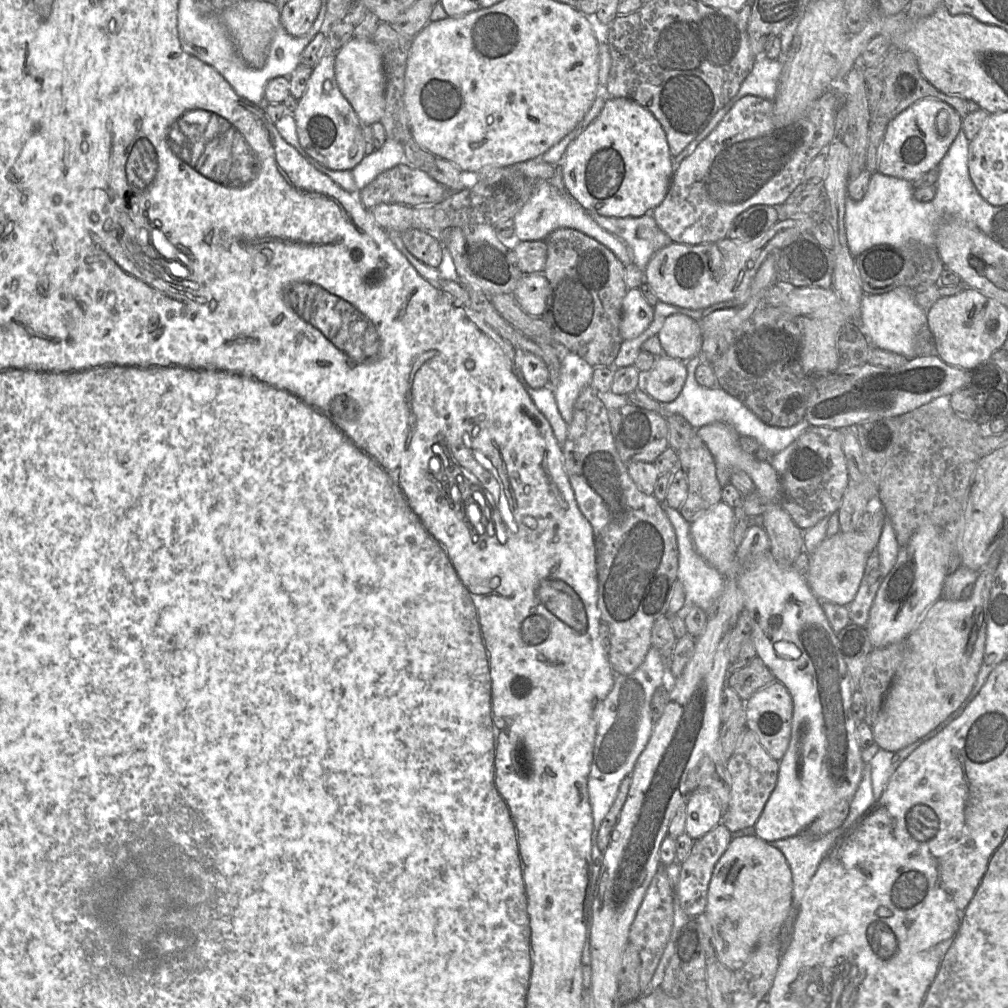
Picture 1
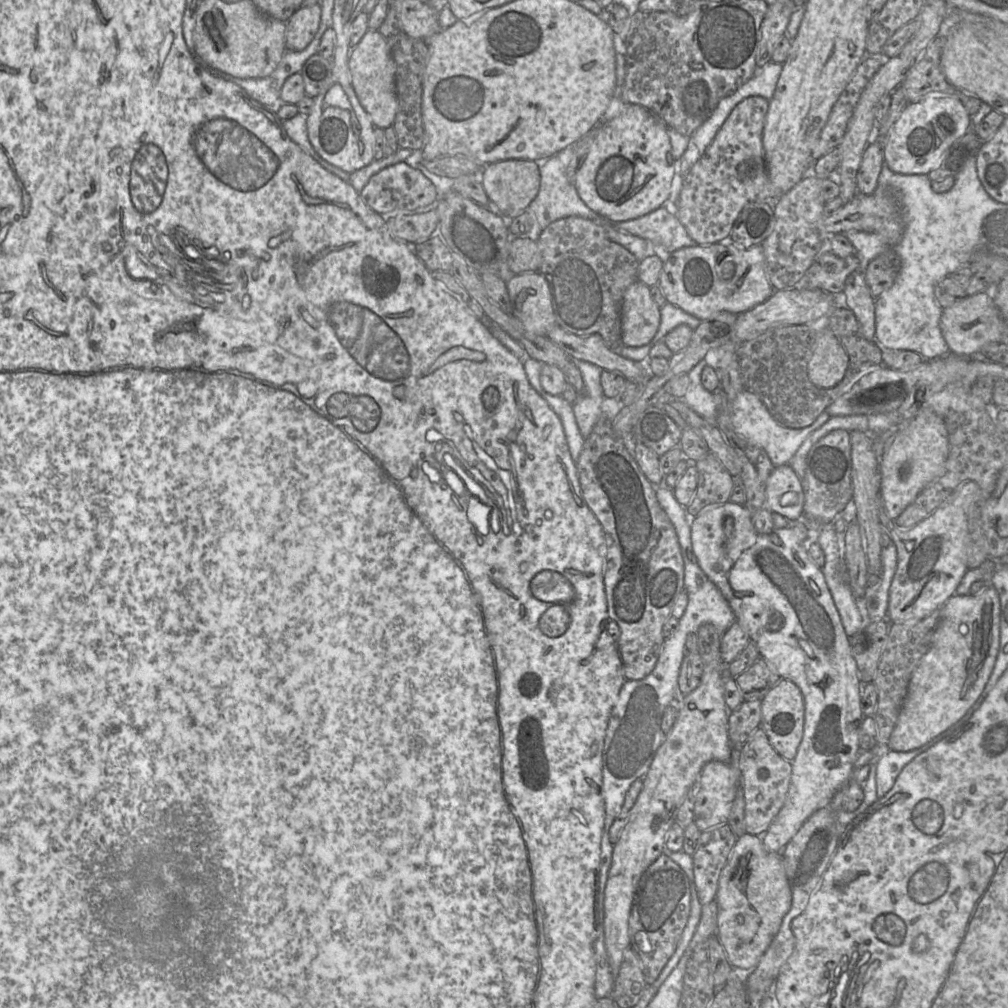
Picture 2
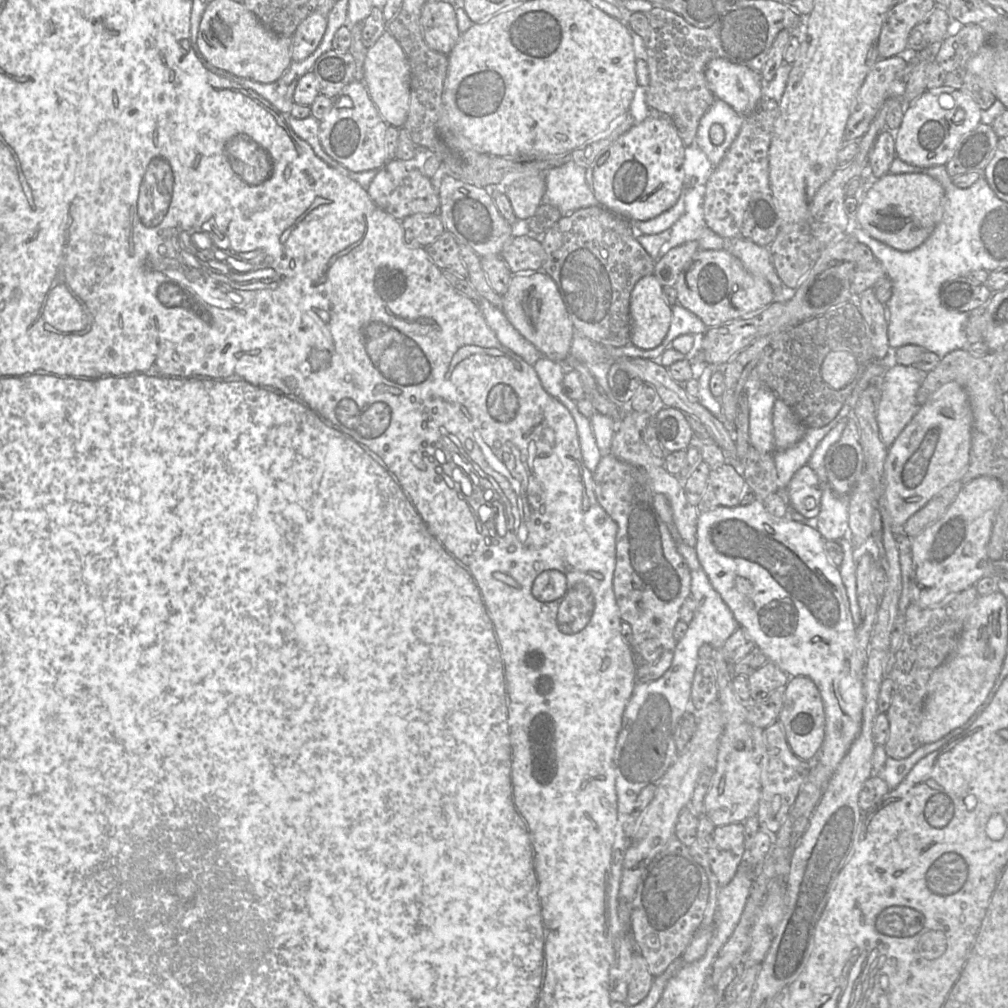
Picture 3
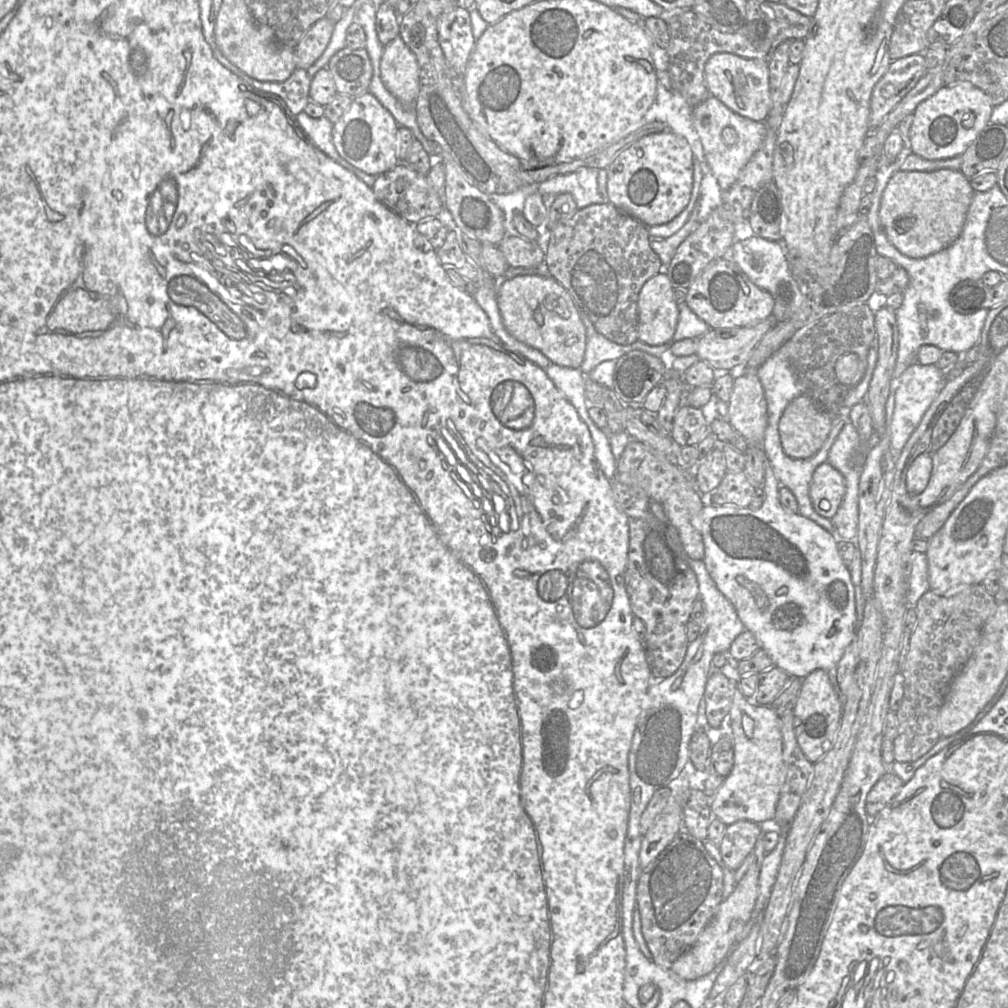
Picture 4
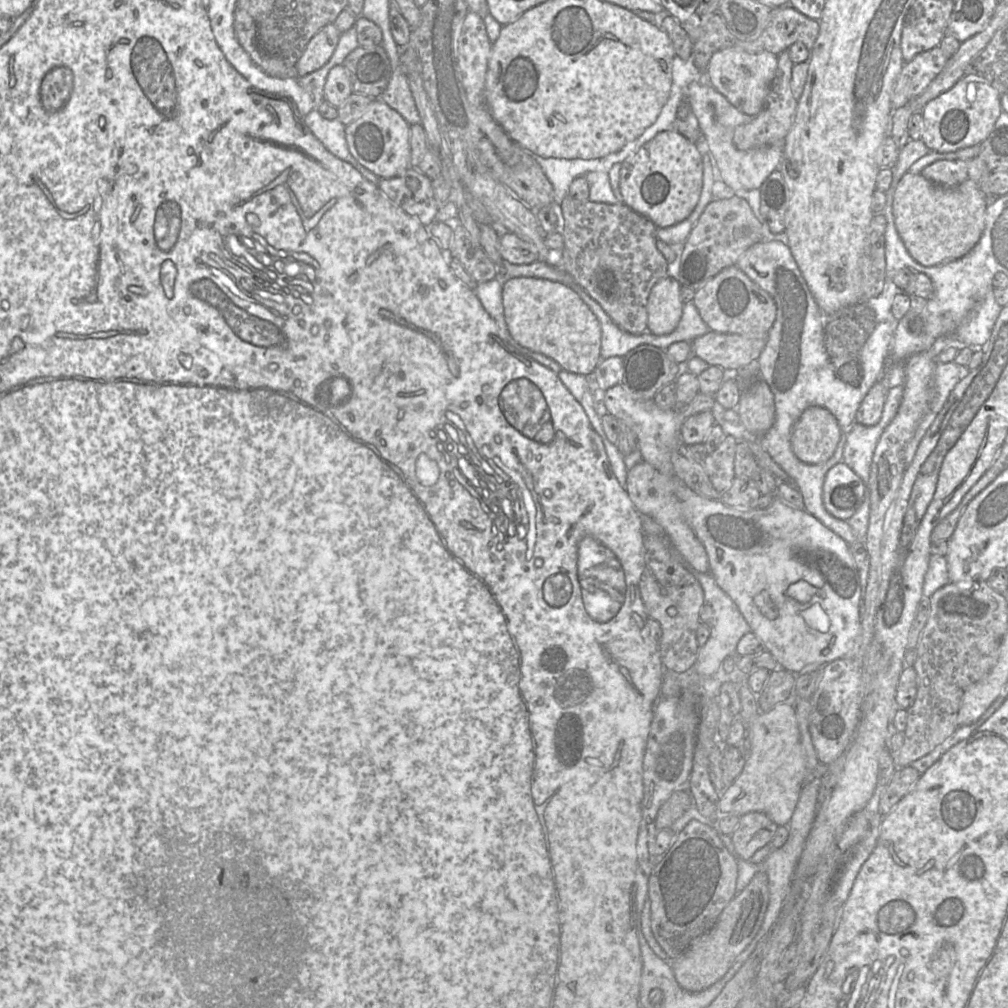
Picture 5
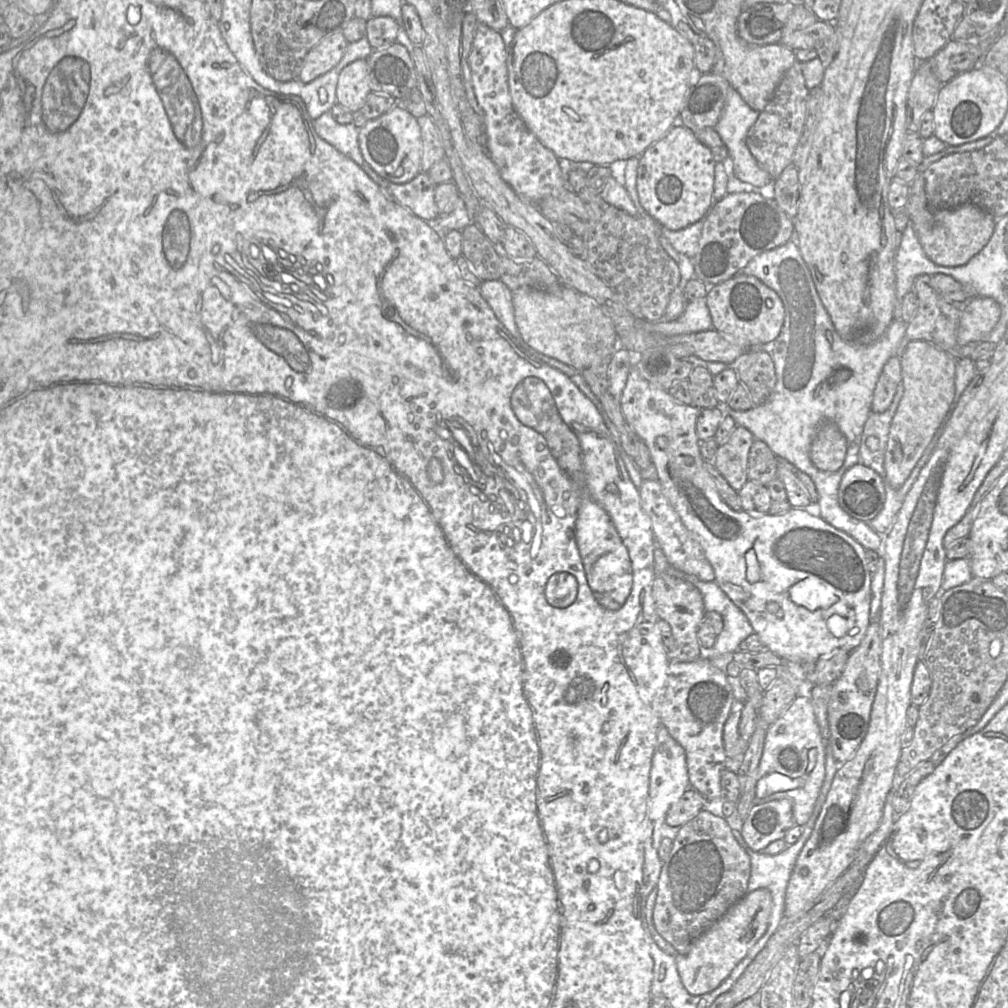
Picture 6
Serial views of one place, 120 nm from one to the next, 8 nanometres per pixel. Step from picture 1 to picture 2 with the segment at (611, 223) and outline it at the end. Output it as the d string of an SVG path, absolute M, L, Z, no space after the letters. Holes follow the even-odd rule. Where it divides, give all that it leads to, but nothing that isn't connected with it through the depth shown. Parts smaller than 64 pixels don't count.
M668 200L663 206L665 208L659 208L636 219L613 223L613 225L620 232L647 239L645 253L647 257L657 256L653 253L653 243L660 244L669 252L697 245L676 217L675 204Z

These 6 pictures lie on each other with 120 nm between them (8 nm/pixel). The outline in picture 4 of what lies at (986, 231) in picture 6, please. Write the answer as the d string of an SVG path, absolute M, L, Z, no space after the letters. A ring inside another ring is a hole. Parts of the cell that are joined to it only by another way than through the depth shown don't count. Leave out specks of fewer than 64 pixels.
M960 170L898 171L883 191L879 208L880 224L889 242L903 255L923 258L948 247L961 234L974 193L970 180Z

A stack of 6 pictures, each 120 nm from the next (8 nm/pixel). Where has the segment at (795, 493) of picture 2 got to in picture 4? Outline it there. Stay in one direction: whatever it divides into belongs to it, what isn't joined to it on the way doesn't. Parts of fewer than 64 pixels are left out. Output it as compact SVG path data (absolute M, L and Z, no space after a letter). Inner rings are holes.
M825 462L815 469L809 495L817 514L831 519L839 509L845 491L845 478L833 466Z

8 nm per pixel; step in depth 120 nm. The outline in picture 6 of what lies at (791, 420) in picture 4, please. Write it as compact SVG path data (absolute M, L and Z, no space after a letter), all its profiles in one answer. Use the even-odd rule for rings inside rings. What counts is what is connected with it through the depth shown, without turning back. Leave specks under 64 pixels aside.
M833 422L825 423L818 431L810 448L810 459L821 471L835 472L843 465L848 441Z

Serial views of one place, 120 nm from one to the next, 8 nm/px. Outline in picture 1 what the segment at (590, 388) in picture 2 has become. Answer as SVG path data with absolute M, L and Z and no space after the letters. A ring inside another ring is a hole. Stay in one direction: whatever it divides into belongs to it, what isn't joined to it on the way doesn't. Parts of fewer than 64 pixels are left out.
M564 352L558 381L552 387L556 404L563 419L569 424L572 420L573 407L580 392L591 386L594 368L578 355Z

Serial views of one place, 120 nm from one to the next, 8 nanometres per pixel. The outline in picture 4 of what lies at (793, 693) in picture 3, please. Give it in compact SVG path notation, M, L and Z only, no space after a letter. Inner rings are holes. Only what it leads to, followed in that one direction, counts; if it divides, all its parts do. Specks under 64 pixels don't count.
M817 669L802 679L800 694L792 712L797 743L805 757L815 763L833 744L843 712L843 704L824 670Z

